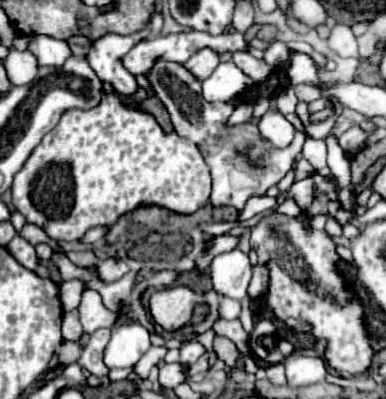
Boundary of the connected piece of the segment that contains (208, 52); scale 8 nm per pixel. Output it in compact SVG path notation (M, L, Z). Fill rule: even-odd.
M209 47L201 49L197 55L193 55L193 57L185 63L185 67L187 67L197 79L201 79L201 81L207 79L217 65L219 65L219 55L217 55L213 49L209 49Z

